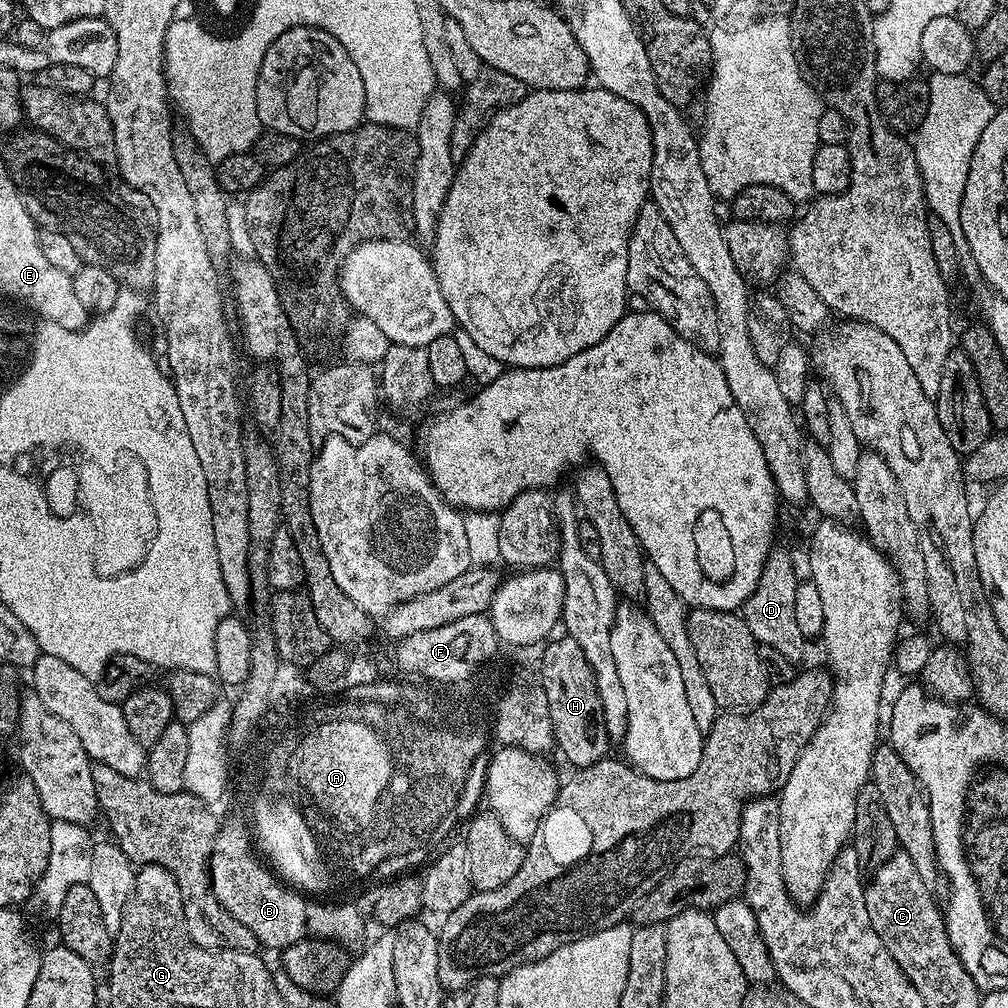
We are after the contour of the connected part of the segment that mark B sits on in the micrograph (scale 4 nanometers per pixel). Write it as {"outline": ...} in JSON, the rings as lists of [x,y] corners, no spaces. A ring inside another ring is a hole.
{"outline":[[[228,820],[219,825],[214,838],[214,850],[208,863],[208,869],[212,875],[212,889],[218,898],[218,902],[229,914],[250,934],[254,934],[257,945],[275,950],[283,950],[291,944],[297,944],[298,941],[305,939],[308,932],[308,919],[306,910],[309,901],[296,888],[289,886],[273,871],[271,867],[254,851],[253,837],[250,835],[250,828],[247,823],[240,820]]]}

